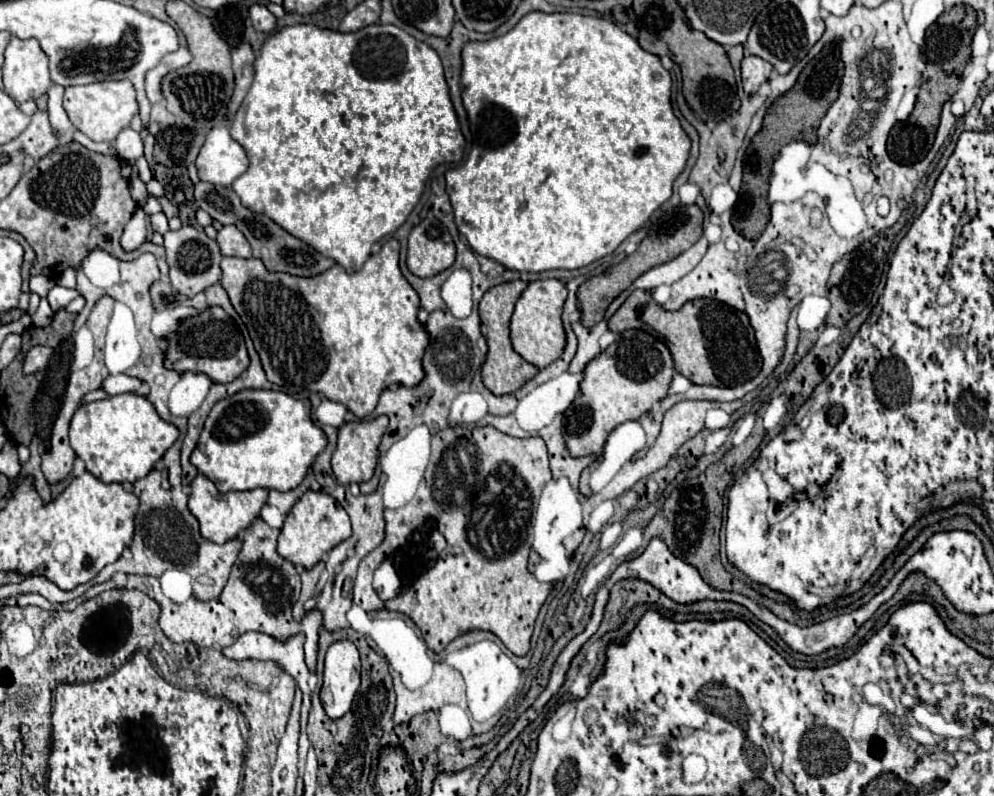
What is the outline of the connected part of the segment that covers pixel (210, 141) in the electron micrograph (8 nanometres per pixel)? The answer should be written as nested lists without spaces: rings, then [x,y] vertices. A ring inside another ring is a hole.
[[[215,126],[209,130],[195,166],[203,182],[231,186],[233,180],[247,170],[249,160],[245,150],[229,136],[229,130],[225,126]]]

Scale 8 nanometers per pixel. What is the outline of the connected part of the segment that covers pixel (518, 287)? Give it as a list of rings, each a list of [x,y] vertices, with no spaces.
[[[523,280],[503,282],[503,284],[497,284],[497,286],[489,288],[485,292],[485,296],[481,298],[481,302],[479,302],[479,318],[481,318],[485,340],[487,340],[487,346],[489,346],[487,358],[485,358],[483,368],[481,368],[481,380],[497,396],[501,396],[501,394],[513,394],[529,378],[533,378],[537,374],[537,370],[539,370],[537,366],[533,366],[527,360],[523,360],[513,350],[511,340],[509,340],[509,318],[513,314],[513,306],[515,306],[519,294],[523,292],[523,288],[525,288],[525,282]]]

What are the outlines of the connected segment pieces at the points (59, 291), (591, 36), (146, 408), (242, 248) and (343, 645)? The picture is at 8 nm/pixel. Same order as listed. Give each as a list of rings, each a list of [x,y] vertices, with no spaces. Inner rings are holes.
[[[53,286],[47,294],[47,300],[51,308],[53,308],[53,312],[56,313],[57,310],[65,308],[65,306],[67,306],[73,298],[77,298],[77,296],[79,296],[77,290],[63,288],[63,286]]]
[[[529,12],[503,36],[495,36],[487,42],[467,42],[461,50],[461,60],[461,98],[471,122],[475,142],[465,164],[448,170],[445,178],[447,194],[451,198],[451,206],[455,212],[457,230],[461,236],[465,236],[465,240],[477,254],[487,256],[499,262],[501,266],[519,272],[541,272],[553,268],[575,270],[611,254],[629,234],[633,234],[647,222],[653,210],[657,210],[665,200],[671,198],[673,182],[683,172],[685,162],[689,158],[691,140],[683,132],[679,120],[671,110],[669,72],[661,66],[659,56],[645,52],[639,46],[639,42],[633,36],[629,36],[619,24],[605,18],[569,12]]]
[[[119,394],[81,404],[69,426],[69,438],[75,454],[85,462],[87,470],[103,482],[135,482],[143,478],[177,440],[177,436],[177,428],[163,422],[153,404],[145,396],[137,394]]]
[[[223,226],[217,232],[217,244],[223,256],[239,256],[239,258],[251,256],[251,246],[247,238],[235,226]]]
[[[333,642],[325,656],[325,678],[321,686],[321,704],[329,718],[341,718],[353,702],[359,688],[359,652],[353,642]]]

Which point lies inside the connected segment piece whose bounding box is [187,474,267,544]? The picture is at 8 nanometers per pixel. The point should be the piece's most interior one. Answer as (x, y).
(221, 517)

